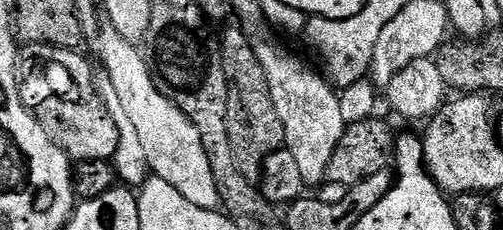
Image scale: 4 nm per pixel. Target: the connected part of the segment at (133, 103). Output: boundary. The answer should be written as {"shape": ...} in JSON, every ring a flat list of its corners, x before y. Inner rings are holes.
{"shape":[[110,23,104,24,104,29,101,29,98,30,99,53,103,56,105,75,113,83,113,91,117,91,117,99,121,99,122,116,133,123,137,136,141,138,145,159,149,159,152,174,165,179,169,187,177,187,177,191,181,191,189,203,202,209,218,210,221,202,217,183,213,180,213,167,209,167,209,155,205,155,205,143,201,143,197,127,161,93,140,46,117,35]]}

